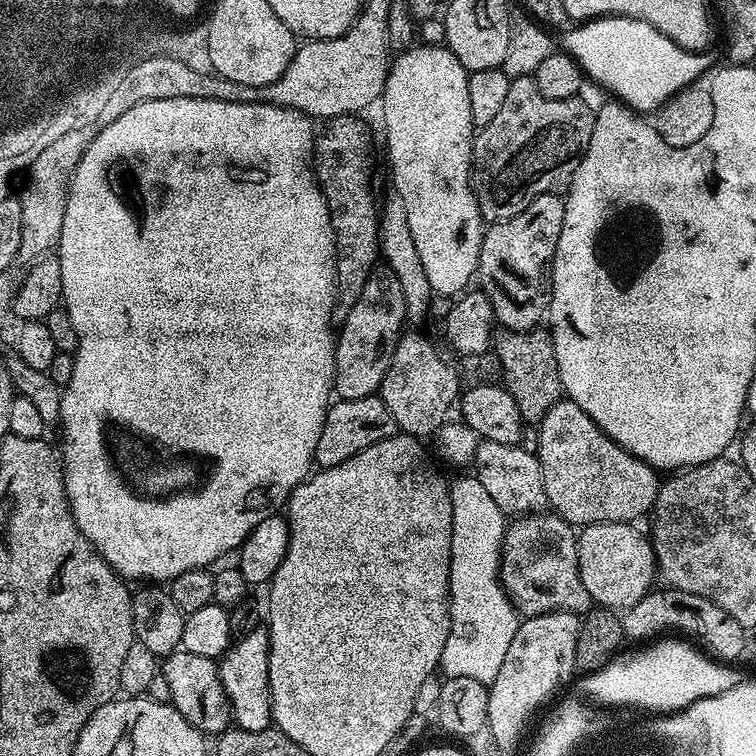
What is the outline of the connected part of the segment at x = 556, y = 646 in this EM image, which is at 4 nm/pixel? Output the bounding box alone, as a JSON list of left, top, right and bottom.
[488,612,581,748]

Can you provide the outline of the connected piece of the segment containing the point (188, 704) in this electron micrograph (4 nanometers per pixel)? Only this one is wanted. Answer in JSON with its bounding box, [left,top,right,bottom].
[162,650,233,738]

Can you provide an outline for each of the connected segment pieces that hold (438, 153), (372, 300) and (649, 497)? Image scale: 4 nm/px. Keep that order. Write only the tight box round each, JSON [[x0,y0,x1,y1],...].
[[382,44,486,297],[334,274,406,400],[534,398,662,526]]

